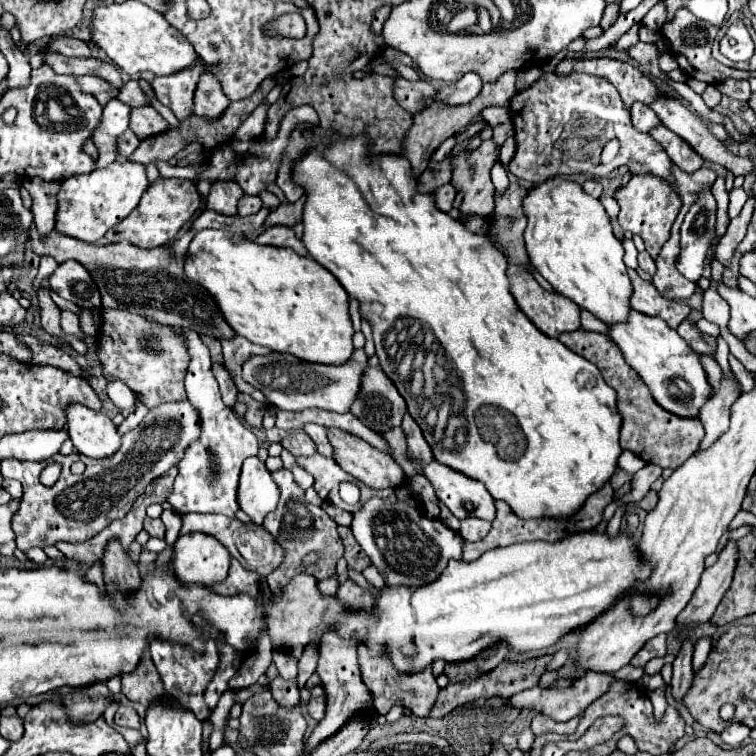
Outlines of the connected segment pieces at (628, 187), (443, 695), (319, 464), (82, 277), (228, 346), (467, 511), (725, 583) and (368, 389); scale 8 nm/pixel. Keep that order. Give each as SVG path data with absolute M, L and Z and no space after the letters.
M643 173L643 175L633 175L629 183L617 189L615 199L619 201L619 225L625 231L631 231L633 235L639 235L645 241L645 249L651 253L653 259L657 259L663 243L669 239L669 231L673 221L679 215L681 209L681 199L677 193L673 193L673 187L669 181L653 175L653 173Z
M553 655L527 659L523 663L519 663L519 661L503 661L493 671L483 673L483 675L479 675L475 679L465 679L461 683L449 683L447 687L443 687L439 691L439 697L437 697L435 705L433 705L433 709L429 711L429 717L443 717L447 713L451 713L455 707L459 707L463 703L469 703L469 701L475 701L475 699L481 699L481 697L511 697L511 695L515 695L515 693L519 693L523 689L535 687L539 683L541 673L547 669L551 659L553 659Z
M297 457L297 463L315 477L315 491L323 501L329 501L337 507L343 507L345 503L339 505L339 493L337 487L341 481L351 481L349 473L345 473L335 459L329 457Z
M63 261L49 277L49 283L59 297L73 301L85 309L101 305L101 295L93 285L93 279L77 261Z
M231 337L231 339L221 339L221 347L223 347L223 365L225 369L231 373L237 389L241 393L247 393L251 395L253 399L261 401L261 391L255 389L253 385L249 385L243 377L241 377L241 367L243 363L249 359L249 357L255 357L255 355L267 355L269 349L261 347L261 345L253 345L251 341L247 341L245 337Z
M439 461L423 463L421 467L423 467L423 475L435 487L439 501L443 501L455 517L459 519L481 517L493 521L495 501L481 481L469 479L467 475Z
M729 539L725 549L719 553L717 563L703 571L699 587L695 589L687 607L677 617L677 625L693 627L693 625L709 621L713 617L721 597L725 595L725 591L731 585L731 579L733 579L733 573L737 567L737 555L739 555L737 541Z
M367 367L361 393L357 397L357 403L351 407L351 413L367 427L383 433L395 425L401 425L403 415L407 413L407 405L379 367Z

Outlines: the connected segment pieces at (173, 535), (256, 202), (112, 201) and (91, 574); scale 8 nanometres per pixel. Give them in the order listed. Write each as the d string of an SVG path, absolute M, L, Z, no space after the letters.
M163 511L161 513L161 521L165 521L165 527L167 527L167 543L169 545L173 545L175 543L175 539L177 539L177 535L179 535L179 529L181 529L181 517L179 517L179 513L177 511Z
M243 195L239 201L239 215L253 215L259 213L259 209L263 207L263 201L259 197L253 195Z
M113 163L105 169L95 169L87 175L73 175L69 179L65 179L61 183L61 191L57 193L57 223L55 223L55 231L69 235L73 239L85 241L85 243L97 243L99 239L103 239L103 235L107 233L107 229L111 229L113 225L117 225L119 221L123 221L139 203L143 191L149 187L149 181L145 177L145 167L141 163Z
M96 563L93 567L89 568L85 574L85 579L99 585L102 593L105 593L105 584L103 581L103 570L100 563Z

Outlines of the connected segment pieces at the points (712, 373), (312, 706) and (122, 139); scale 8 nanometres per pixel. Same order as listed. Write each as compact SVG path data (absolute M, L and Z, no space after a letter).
M699 355L699 359L701 359L701 365L703 365L705 373L707 373L707 381L709 381L711 389L713 389L713 395L717 395L719 389L721 389L721 367L715 361L713 355Z
M315 685L311 689L311 701L307 705L307 711L313 719L321 721L325 717L325 707L327 707L327 701L325 701L325 689L323 685Z
M127 129L123 135L117 138L118 151L120 155L129 157L135 149L137 149L137 145L139 145L139 139L137 139L137 135L131 131L131 129Z

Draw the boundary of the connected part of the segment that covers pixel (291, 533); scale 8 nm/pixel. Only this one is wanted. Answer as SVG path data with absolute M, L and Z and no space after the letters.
M281 469L277 473L271 473L273 475L273 481L277 483L281 495L279 495L279 503L277 503L277 509L273 513L269 513L269 517L265 517L263 521L263 527L273 535L273 539L283 547L285 551L285 557L283 557L283 563L271 573L267 575L267 581L269 581L269 587L273 593L279 593L281 595L281 589L295 577L295 575L301 572L310 573L310 566L303 567L301 564L301 557L313 549L325 549L327 547L327 575L331 577L335 573L335 565L337 561L343 557L343 543L337 535L337 523L321 509L321 507L315 507L311 503L305 501L303 497L303 489L295 483L293 475L289 469Z

